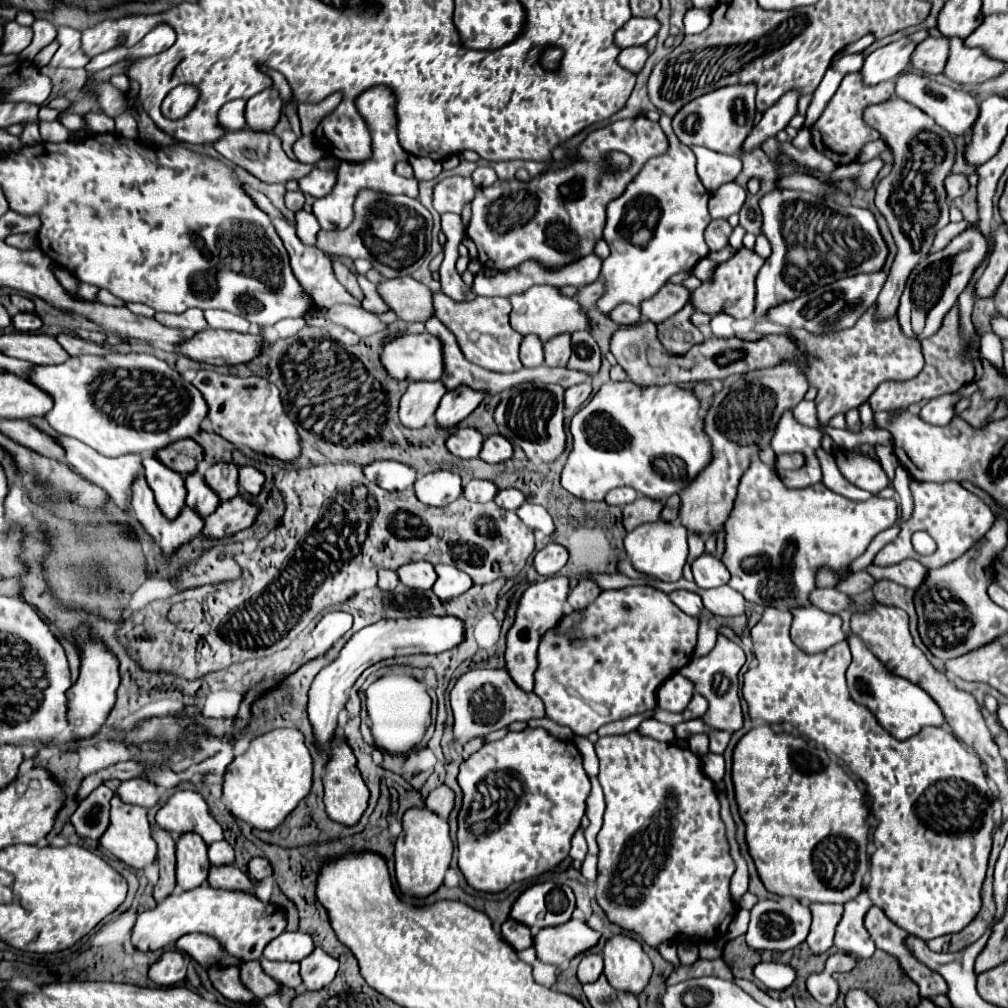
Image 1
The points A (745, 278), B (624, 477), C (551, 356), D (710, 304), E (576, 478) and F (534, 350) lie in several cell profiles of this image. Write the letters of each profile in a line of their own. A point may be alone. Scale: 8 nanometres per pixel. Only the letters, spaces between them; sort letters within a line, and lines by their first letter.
A D
B E
C
F

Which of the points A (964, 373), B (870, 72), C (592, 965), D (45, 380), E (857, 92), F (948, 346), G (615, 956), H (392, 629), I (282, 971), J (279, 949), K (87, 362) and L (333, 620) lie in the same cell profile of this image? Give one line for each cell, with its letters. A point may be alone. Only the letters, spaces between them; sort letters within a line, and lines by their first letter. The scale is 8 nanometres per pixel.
A F
B
C
D K
E
G
H
I
J
L

